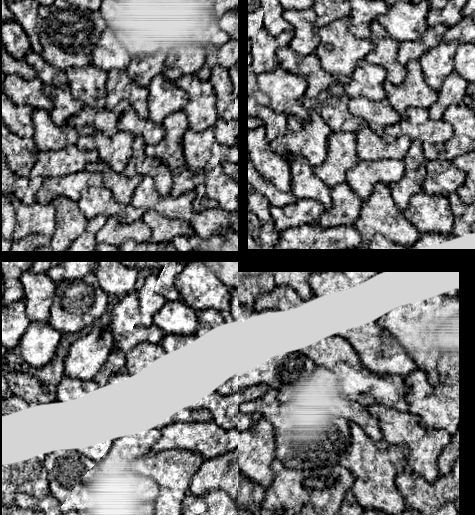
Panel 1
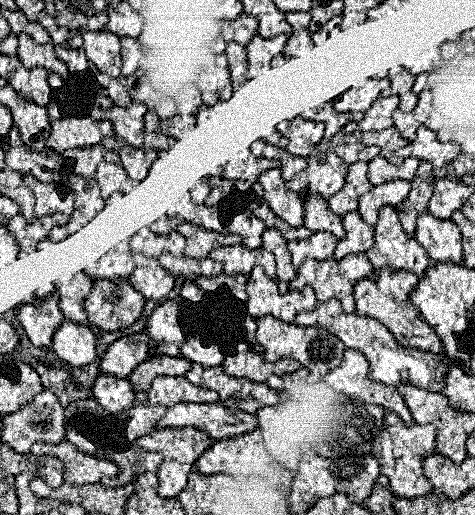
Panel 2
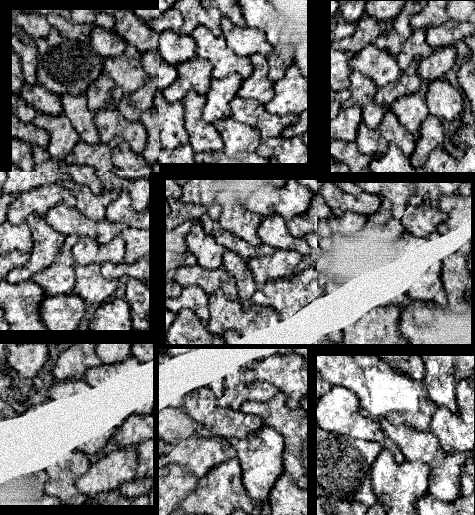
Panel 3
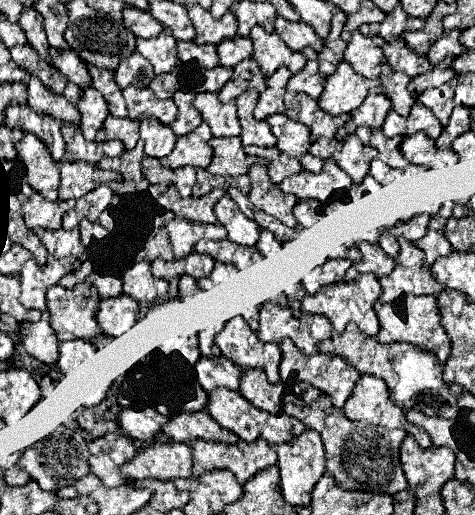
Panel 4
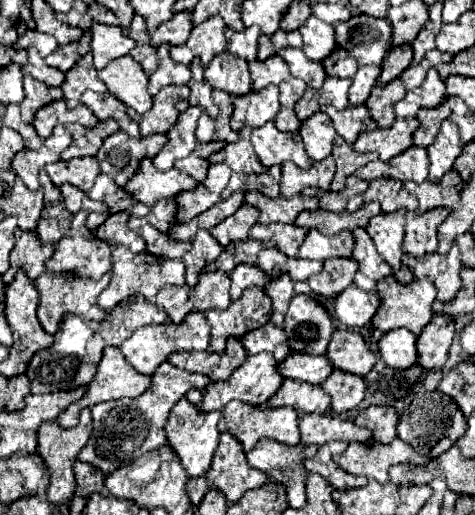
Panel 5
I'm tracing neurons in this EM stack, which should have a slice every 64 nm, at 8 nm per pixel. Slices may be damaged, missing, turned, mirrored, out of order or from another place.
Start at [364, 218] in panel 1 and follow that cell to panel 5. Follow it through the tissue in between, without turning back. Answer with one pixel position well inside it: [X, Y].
[78, 252]

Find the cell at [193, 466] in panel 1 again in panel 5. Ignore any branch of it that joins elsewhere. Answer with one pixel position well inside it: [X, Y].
[282, 463]

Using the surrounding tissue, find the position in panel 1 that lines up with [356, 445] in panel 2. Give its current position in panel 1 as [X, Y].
[327, 460]

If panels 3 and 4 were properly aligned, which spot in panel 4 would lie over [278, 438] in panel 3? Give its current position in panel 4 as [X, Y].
[318, 438]

